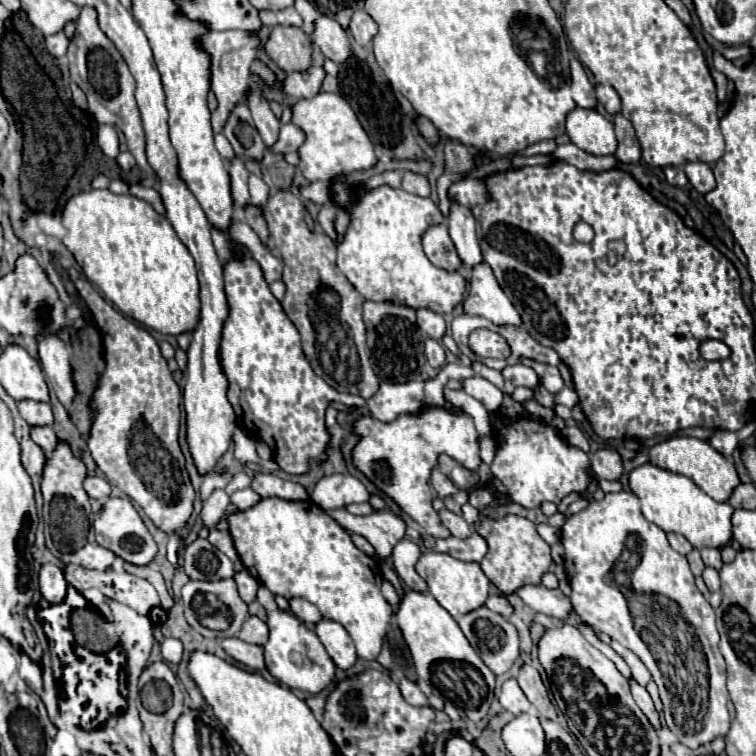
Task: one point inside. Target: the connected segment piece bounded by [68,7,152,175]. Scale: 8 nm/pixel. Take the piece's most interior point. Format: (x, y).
(96, 67)

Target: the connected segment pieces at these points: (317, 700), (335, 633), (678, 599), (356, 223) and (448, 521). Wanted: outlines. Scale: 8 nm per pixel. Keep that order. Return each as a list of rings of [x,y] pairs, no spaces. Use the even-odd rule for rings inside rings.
[[[312,695],[310,699],[306,699],[306,703],[308,703],[308,707],[312,709],[312,713],[316,715],[316,719],[318,721],[322,721],[322,715],[324,715],[324,697],[320,697],[320,695]]]
[[[322,619],[316,623],[316,635],[320,637],[322,645],[326,647],[328,655],[332,657],[336,667],[350,669],[356,663],[356,659],[358,659],[356,649],[352,645],[350,635],[346,633],[346,629],[340,623]]]
[[[630,491],[606,493],[602,501],[592,501],[586,509],[568,517],[566,525],[562,527],[560,541],[564,545],[564,565],[572,585],[570,599],[576,615],[582,621],[590,623],[592,627],[596,627],[598,631],[610,635],[614,641],[628,647],[636,655],[640,655],[640,641],[642,641],[656,659],[664,679],[664,687],[670,695],[672,719],[666,719],[666,727],[690,749],[710,743],[716,737],[724,737],[730,729],[730,713],[728,713],[728,689],[726,689],[726,663],[718,651],[720,635],[714,621],[714,609],[710,607],[710,603],[704,599],[702,593],[698,597],[695,577],[686,557],[670,547],[666,533],[658,525],[646,521],[646,517],[640,511],[638,497]],[[618,559],[622,559],[622,563],[638,563],[638,567],[628,575],[628,579],[614,577],[604,581],[604,571],[620,571]],[[656,595],[666,595],[680,609],[656,609]]]
[[[378,187],[366,193],[358,203],[350,205],[350,225],[338,245],[338,267],[348,277],[348,281],[368,299],[368,301],[390,301],[398,305],[408,305],[412,309],[426,307],[434,313],[452,313],[452,309],[462,303],[466,291],[466,279],[460,273],[450,273],[434,267],[422,251],[422,235],[428,227],[444,223],[442,211],[432,199],[412,195],[404,189]]]
[[[442,509],[440,511],[440,521],[444,523],[444,527],[458,539],[466,539],[472,531],[470,531],[470,525],[464,521],[464,517],[448,511],[448,509]]]

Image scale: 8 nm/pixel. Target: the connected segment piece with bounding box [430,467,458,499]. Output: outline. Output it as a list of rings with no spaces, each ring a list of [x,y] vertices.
[[[434,467],[434,469],[432,469],[430,485],[434,487],[434,491],[438,493],[438,497],[440,497],[440,499],[444,499],[444,497],[448,497],[448,495],[452,495],[452,493],[456,493],[456,491],[458,491],[458,489],[456,489],[456,485],[454,485],[446,475],[442,475],[442,473],[438,471],[438,467]]]

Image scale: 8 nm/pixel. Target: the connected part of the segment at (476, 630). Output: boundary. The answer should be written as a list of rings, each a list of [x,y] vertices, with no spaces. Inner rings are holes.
[[[480,607],[458,617],[458,625],[494,675],[510,671],[518,657],[518,633],[510,621],[488,607]]]

